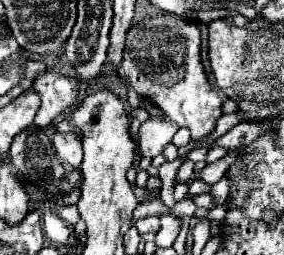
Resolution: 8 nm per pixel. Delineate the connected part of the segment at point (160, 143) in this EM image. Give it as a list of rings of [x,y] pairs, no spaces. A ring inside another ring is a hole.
[[[147,119],[139,129],[139,143],[141,143],[141,155],[143,157],[155,157],[163,151],[165,145],[171,143],[173,135],[179,131],[177,123],[171,123],[171,119]]]

